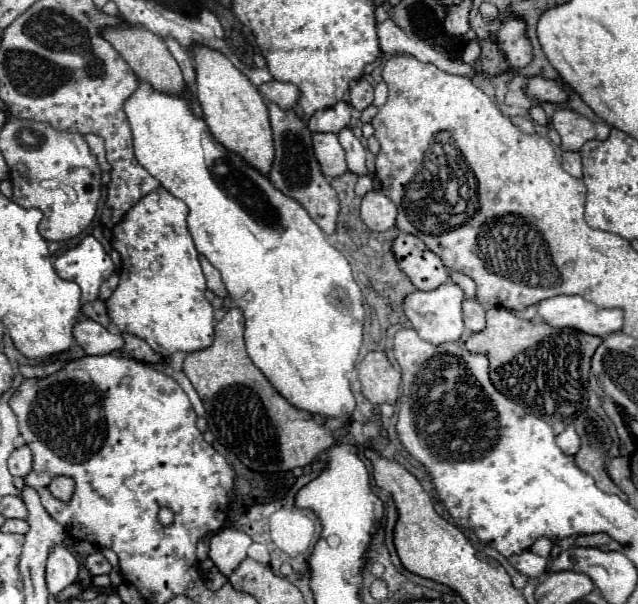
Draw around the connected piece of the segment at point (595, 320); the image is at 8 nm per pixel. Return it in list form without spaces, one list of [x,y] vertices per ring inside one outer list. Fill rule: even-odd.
[[[558,295],[540,301],[538,315],[552,327],[574,327],[588,335],[606,337],[622,329],[622,309],[602,309],[580,295]]]

